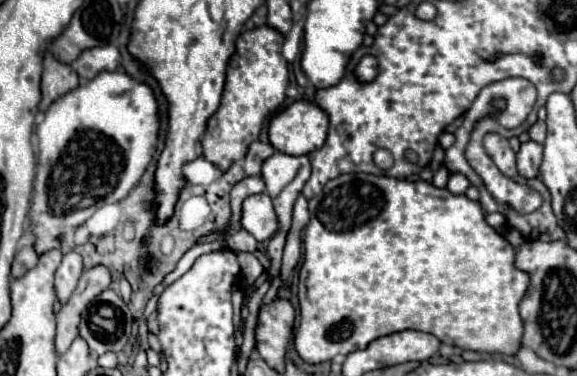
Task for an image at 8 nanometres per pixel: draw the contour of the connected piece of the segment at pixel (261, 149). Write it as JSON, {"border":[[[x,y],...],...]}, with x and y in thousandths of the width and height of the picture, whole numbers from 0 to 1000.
{"border":[[[442,372],[438,383],[432,383],[432,404],[425,415],[425,431],[421,431],[421,452],[428,468],[445,468],[452,463],[452,441],[456,431],[477,404],[477,394],[470,383],[459,383],[459,378],[449,378]]]}

